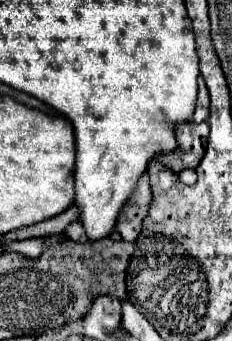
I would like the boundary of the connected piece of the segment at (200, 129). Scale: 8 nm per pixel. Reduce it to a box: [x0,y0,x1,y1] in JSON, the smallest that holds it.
[156,124,208,174]

